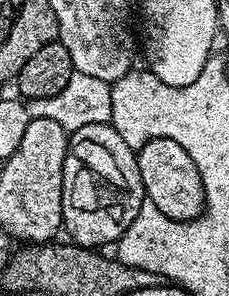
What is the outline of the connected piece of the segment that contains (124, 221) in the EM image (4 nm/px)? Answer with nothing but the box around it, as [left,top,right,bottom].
[63,124,147,249]

